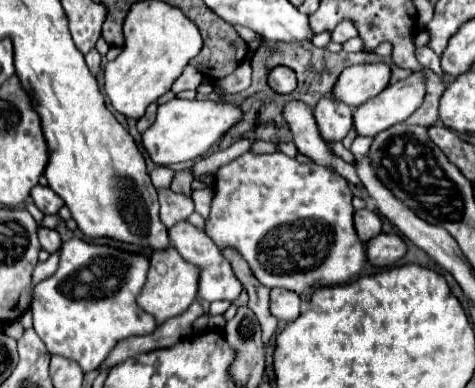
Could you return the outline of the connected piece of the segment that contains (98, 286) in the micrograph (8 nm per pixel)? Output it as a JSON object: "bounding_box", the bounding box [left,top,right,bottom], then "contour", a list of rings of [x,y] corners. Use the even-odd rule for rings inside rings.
{"bounding_box":[31,236,157,372],"contour":[[[71,236],[61,246],[61,260],[57,272],[41,280],[33,290],[31,312],[37,336],[45,342],[51,354],[75,360],[83,372],[95,370],[119,340],[129,336],[151,334],[157,328],[155,316],[149,316],[137,306],[137,296],[147,280],[147,270],[149,270],[149,256],[145,252],[129,252],[111,244],[95,244]]]}

